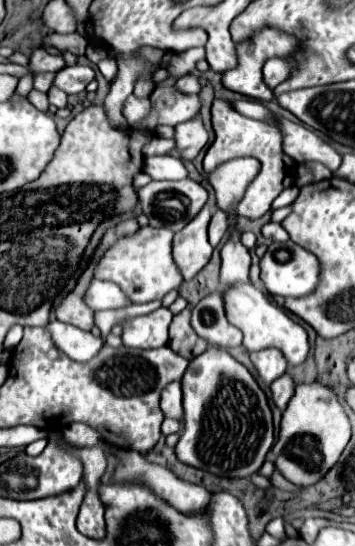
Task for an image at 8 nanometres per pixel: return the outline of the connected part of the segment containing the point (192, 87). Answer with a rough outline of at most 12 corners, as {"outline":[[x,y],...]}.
{"outline":[[184,75],[174,83],[184,95],[200,91],[198,77]]}

